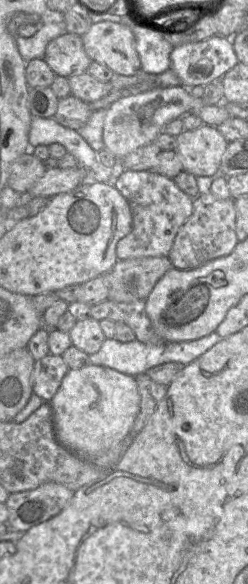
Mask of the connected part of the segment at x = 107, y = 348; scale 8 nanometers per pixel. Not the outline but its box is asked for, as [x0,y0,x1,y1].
[89,332,222,377]

